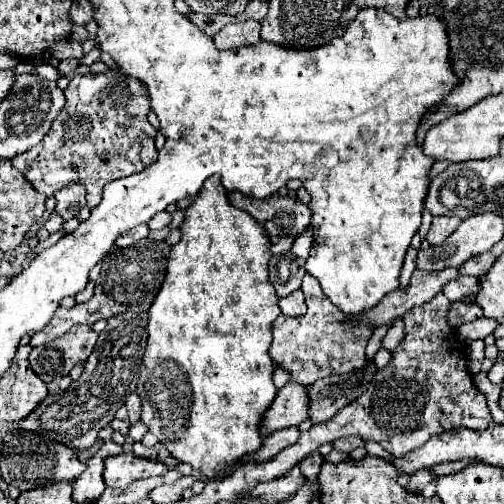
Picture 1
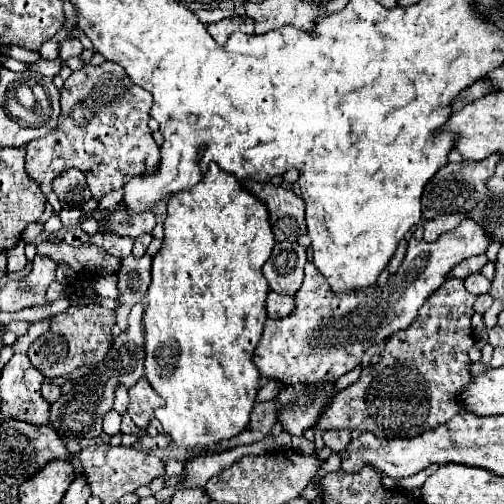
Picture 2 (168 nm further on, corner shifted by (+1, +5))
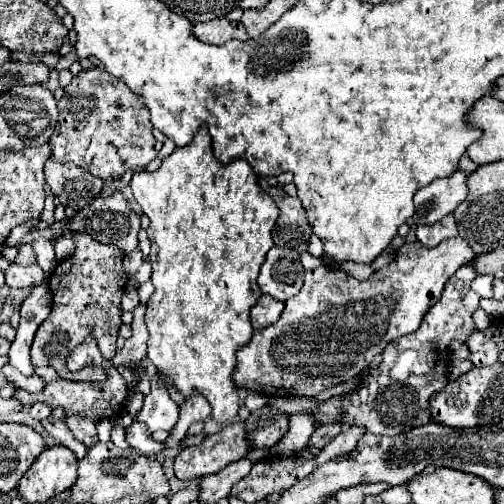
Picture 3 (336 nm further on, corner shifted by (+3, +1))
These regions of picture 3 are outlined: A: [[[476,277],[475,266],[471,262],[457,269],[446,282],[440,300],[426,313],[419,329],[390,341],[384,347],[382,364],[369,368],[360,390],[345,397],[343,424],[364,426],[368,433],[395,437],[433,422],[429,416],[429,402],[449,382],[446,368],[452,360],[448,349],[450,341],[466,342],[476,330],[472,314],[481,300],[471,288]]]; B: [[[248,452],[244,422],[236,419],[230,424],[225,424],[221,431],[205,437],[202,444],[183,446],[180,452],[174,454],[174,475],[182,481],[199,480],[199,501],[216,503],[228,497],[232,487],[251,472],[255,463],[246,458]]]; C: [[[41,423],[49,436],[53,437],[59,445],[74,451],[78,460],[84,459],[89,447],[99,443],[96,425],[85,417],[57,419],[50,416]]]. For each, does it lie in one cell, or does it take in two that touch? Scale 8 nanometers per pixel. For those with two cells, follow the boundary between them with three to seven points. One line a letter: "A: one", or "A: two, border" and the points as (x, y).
A: one
B: two, border (245, 457), (236, 459), (220, 470), (205, 475), (199, 480)
C: two, border (65, 419), (71, 432), (88, 447)

